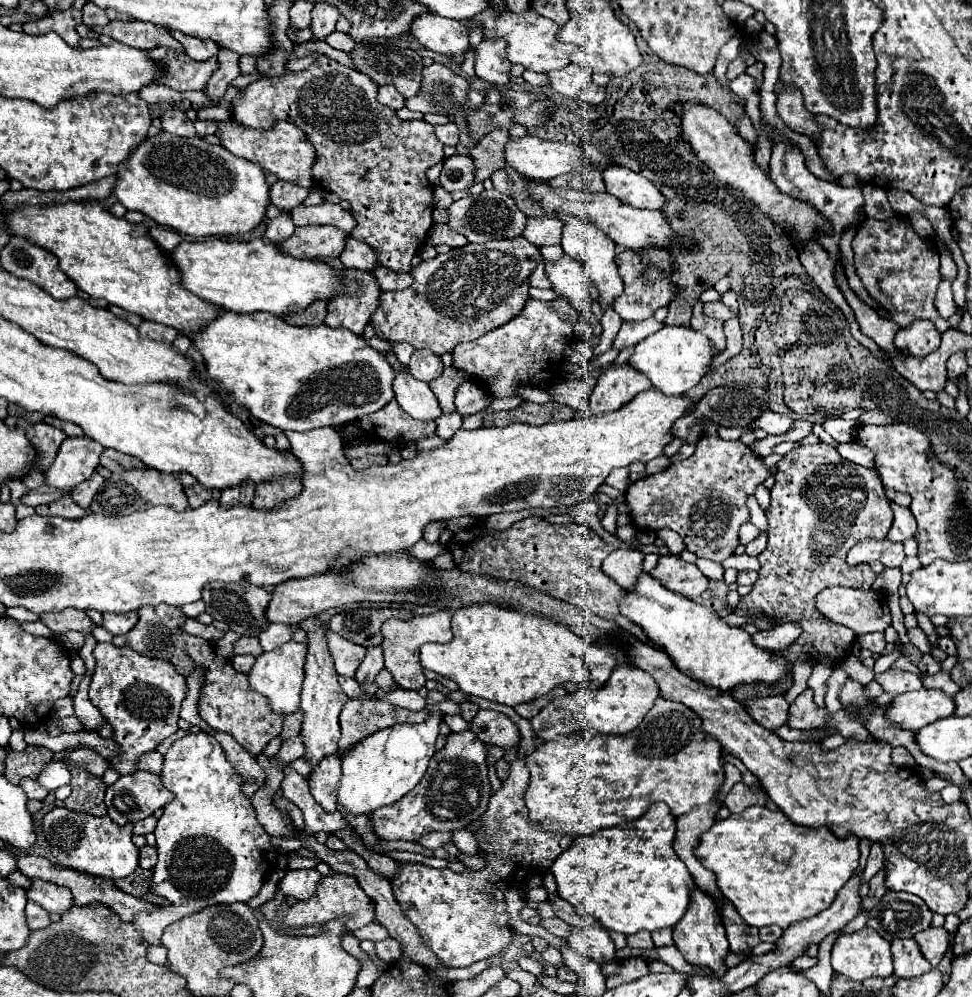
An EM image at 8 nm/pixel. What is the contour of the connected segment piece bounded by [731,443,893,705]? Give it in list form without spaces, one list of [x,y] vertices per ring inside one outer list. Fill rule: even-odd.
[[[815,443],[815,445],[801,445],[787,455],[781,457],[777,463],[777,475],[775,475],[775,485],[771,487],[771,505],[765,511],[767,521],[769,521],[769,541],[765,551],[759,555],[759,579],[755,581],[753,589],[749,595],[741,597],[737,609],[749,611],[749,621],[759,629],[759,631],[769,631],[781,623],[797,623],[803,633],[797,641],[793,641],[785,651],[779,651],[787,663],[789,671],[787,675],[777,681],[775,685],[737,685],[731,689],[733,699],[739,703],[747,703],[749,699],[761,699],[765,695],[783,695],[793,687],[793,663],[809,655],[815,663],[823,663],[825,667],[835,667],[843,663],[849,657],[851,645],[855,643],[857,635],[849,631],[849,627],[835,625],[833,621],[825,621],[817,609],[815,609],[815,595],[823,591],[825,587],[841,585],[841,587],[853,587],[853,589],[871,589],[871,583],[875,581],[875,573],[871,571],[869,565],[849,565],[845,555],[849,553],[851,547],[855,547],[857,541],[861,539],[885,539],[889,533],[889,527],[893,523],[893,509],[891,509],[891,499],[885,495],[885,487],[877,475],[877,471],[869,467],[859,467],[857,463],[849,463],[841,459],[837,449],[827,443]],[[819,527],[827,533],[831,533],[831,541],[825,539],[823,545],[817,543],[815,531]]]

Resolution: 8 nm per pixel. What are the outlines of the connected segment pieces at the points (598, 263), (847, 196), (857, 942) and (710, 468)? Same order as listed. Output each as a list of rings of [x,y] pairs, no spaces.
[[[563,215],[561,217],[565,227],[563,227],[563,251],[573,257],[575,261],[579,261],[589,277],[593,279],[597,291],[599,291],[599,299],[597,303],[601,305],[603,311],[611,309],[613,307],[613,299],[617,299],[617,295],[621,295],[623,291],[623,283],[621,283],[621,277],[617,273],[617,263],[615,263],[615,245],[609,241],[609,237],[605,237],[591,221],[587,219],[581,219],[581,217],[571,217],[571,215]]]
[[[773,141],[773,153],[771,153],[769,169],[771,169],[771,177],[773,177],[775,185],[779,187],[779,191],[785,191],[785,193],[791,193],[791,195],[795,193],[803,201],[811,203],[823,217],[827,217],[833,223],[833,227],[835,227],[833,237],[825,237],[821,243],[823,243],[825,251],[829,251],[831,257],[837,257],[837,253],[841,253],[839,251],[839,237],[841,237],[843,229],[849,223],[857,223],[859,221],[859,217],[857,217],[859,211],[857,209],[863,205],[863,193],[861,193],[861,189],[859,187],[841,187],[837,183],[823,181],[823,179],[815,177],[805,167],[805,159],[803,159],[801,151],[797,147],[787,145],[787,143],[781,143],[781,141]]]
[[[863,927],[851,935],[839,935],[831,949],[831,965],[835,973],[853,981],[893,975],[889,941],[871,927]]]
[[[701,419],[701,423],[705,431],[695,453],[685,461],[669,465],[657,475],[631,483],[625,491],[625,503],[637,531],[673,529],[697,557],[721,563],[733,555],[739,545],[737,531],[745,521],[749,521],[749,509],[745,505],[747,495],[751,495],[769,473],[775,473],[775,467],[767,469],[741,441],[721,439],[717,433],[721,425],[711,419]]]

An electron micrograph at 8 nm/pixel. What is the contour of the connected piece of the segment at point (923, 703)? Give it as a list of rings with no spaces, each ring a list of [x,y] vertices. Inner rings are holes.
[[[919,689],[913,693],[897,695],[885,709],[885,717],[895,727],[909,731],[917,731],[923,725],[929,725],[953,713],[955,713],[955,701],[949,699],[943,691],[935,689]]]

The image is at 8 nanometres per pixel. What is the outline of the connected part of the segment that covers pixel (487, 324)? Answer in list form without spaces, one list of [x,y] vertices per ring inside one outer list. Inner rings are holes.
[[[525,237],[489,243],[467,243],[461,249],[451,249],[445,255],[437,255],[435,259],[423,261],[413,267],[413,285],[405,291],[381,293],[381,305],[373,313],[371,323],[375,325],[379,337],[385,337],[389,341],[405,341],[415,349],[429,349],[435,355],[449,353],[455,345],[477,339],[521,313],[525,301],[529,299],[529,277],[535,271],[537,263],[541,263],[541,251]]]

